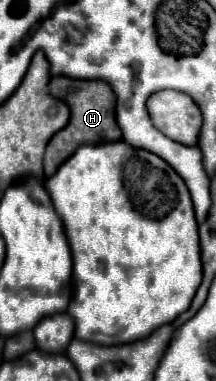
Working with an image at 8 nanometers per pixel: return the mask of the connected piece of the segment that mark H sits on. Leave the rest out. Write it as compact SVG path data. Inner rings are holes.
M54 78L52 80L52 94L60 96L66 100L68 106L72 106L72 118L66 128L56 132L52 140L46 146L46 156L44 156L44 176L52 176L60 164L62 164L62 154L72 156L76 146L80 144L100 144L100 142L112 142L120 140L122 132L116 122L116 96L110 88L108 82L102 80L72 80L72 78Z

